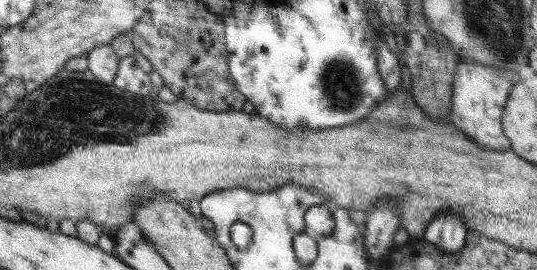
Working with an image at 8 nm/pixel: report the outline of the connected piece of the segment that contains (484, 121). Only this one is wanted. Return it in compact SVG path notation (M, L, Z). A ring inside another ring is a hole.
M457 57L454 86L451 94L449 120L473 142L493 150L510 150L510 140L503 134L502 114L508 104L513 75L497 72L493 67L483 67L471 59Z

